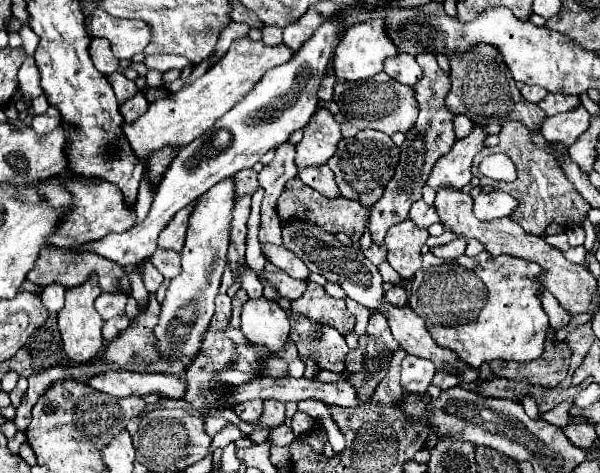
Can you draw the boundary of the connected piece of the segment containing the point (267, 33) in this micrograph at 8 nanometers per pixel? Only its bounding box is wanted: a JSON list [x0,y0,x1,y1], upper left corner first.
[262,27,282,45]

